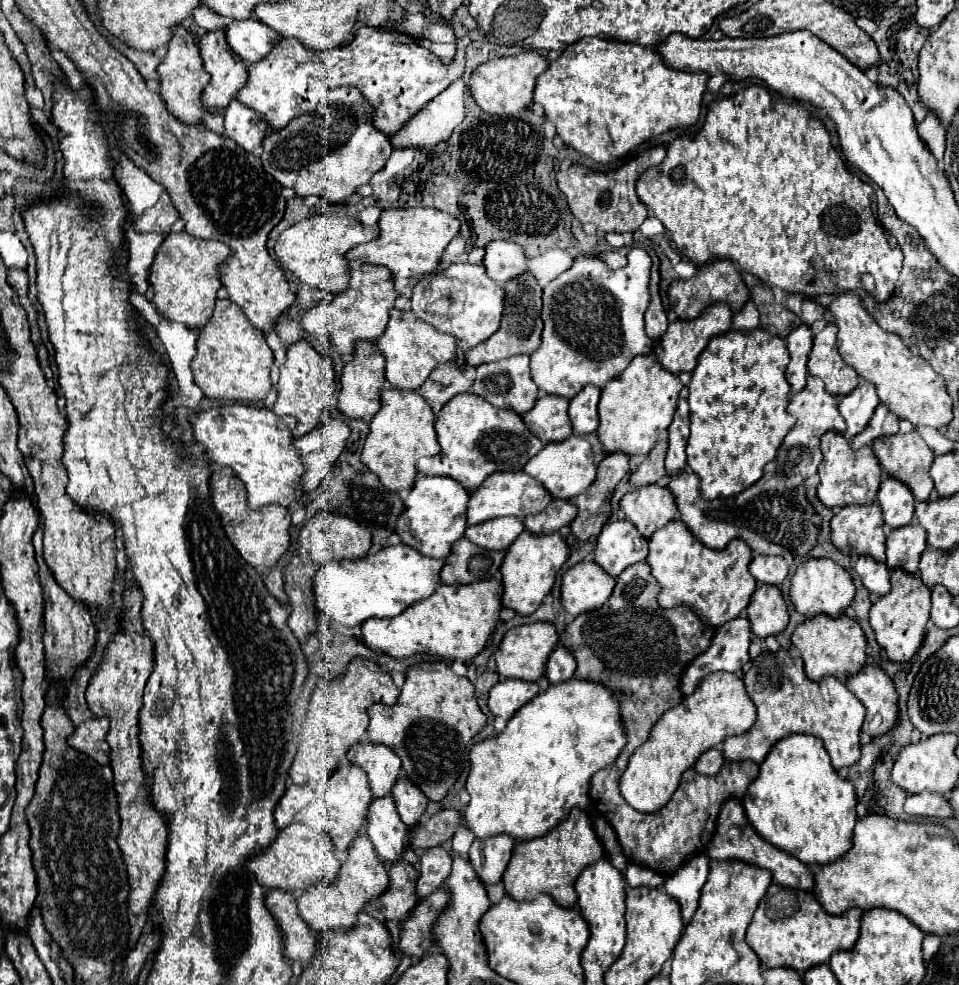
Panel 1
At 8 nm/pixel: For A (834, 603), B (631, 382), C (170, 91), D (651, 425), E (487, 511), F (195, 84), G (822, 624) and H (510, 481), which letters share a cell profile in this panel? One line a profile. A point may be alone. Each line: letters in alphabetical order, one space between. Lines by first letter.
A
B D
C F
E H
G

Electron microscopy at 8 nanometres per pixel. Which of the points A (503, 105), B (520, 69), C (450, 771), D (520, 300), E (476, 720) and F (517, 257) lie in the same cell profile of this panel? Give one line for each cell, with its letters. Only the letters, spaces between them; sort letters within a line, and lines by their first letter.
A B
C E
D
F

